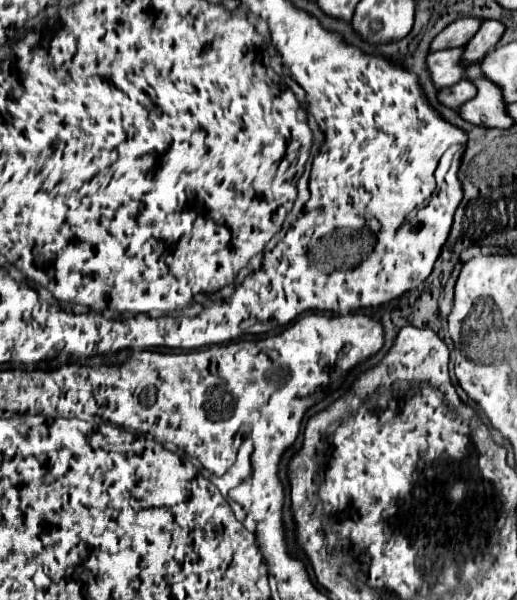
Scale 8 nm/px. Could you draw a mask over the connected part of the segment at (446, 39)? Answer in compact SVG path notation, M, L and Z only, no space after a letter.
M465 17L465 19L457 19L457 21L449 23L449 25L431 41L429 53L465 45L465 43L475 35L475 31L479 29L479 25L481 25L481 21L479 21L479 19L473 19L473 17Z

